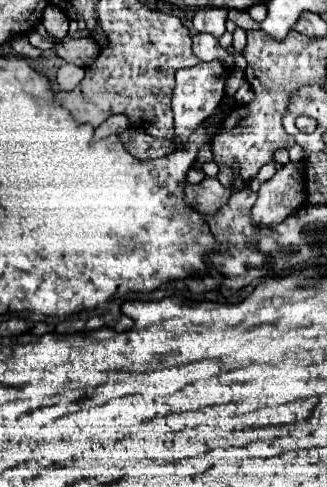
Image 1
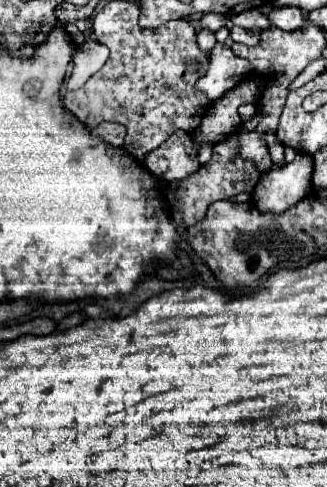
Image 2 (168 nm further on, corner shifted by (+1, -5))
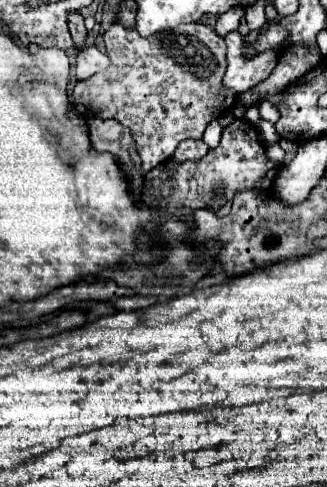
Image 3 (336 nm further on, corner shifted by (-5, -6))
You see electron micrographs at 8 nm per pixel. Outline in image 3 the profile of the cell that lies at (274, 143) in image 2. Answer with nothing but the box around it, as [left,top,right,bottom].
[258,120,280,144]

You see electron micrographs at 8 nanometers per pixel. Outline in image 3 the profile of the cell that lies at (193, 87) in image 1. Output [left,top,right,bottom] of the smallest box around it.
[224,32,278,94]

